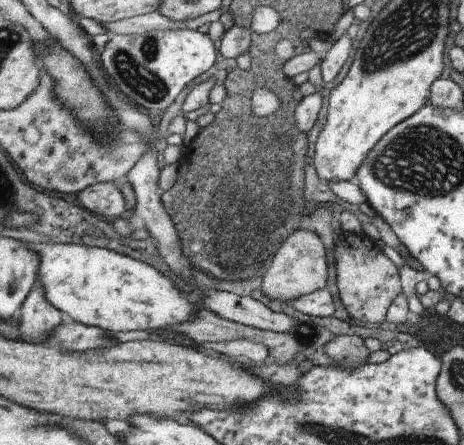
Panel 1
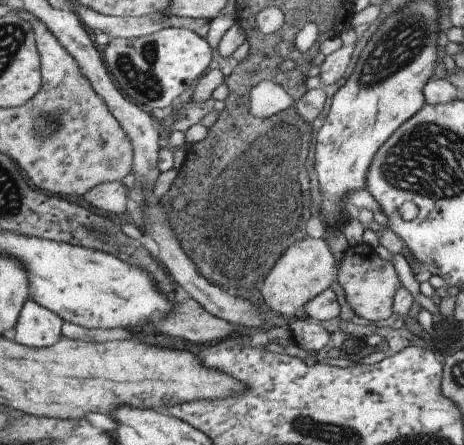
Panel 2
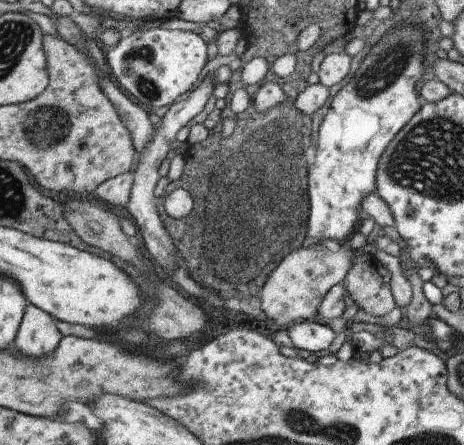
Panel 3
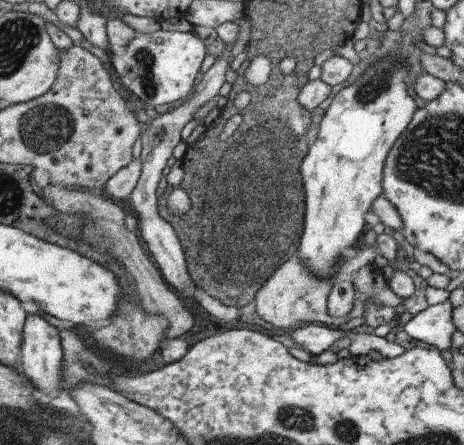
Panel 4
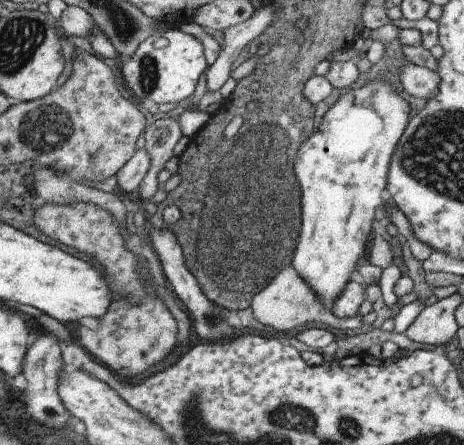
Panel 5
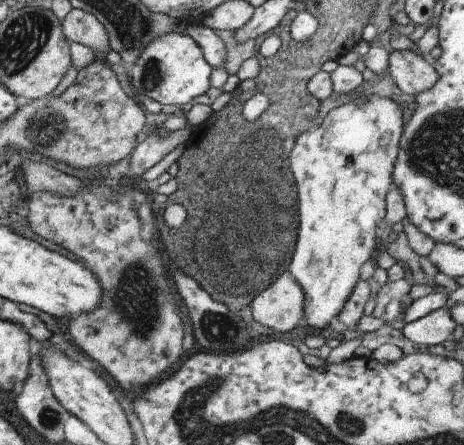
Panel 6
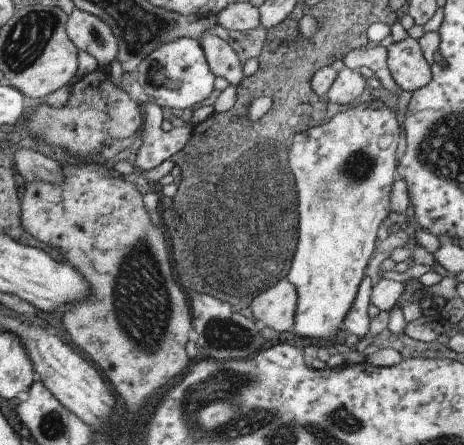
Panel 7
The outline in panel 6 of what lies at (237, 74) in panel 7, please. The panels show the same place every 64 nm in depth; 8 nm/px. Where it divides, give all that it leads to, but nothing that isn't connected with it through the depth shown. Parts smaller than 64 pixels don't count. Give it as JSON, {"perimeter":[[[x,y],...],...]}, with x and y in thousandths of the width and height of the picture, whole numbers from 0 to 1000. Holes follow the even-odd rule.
{"perimeter":[[[409,52],[401,54],[397,72],[429,101],[438,130],[455,153],[483,148],[487,137],[485,101],[463,70],[429,52]]]}

